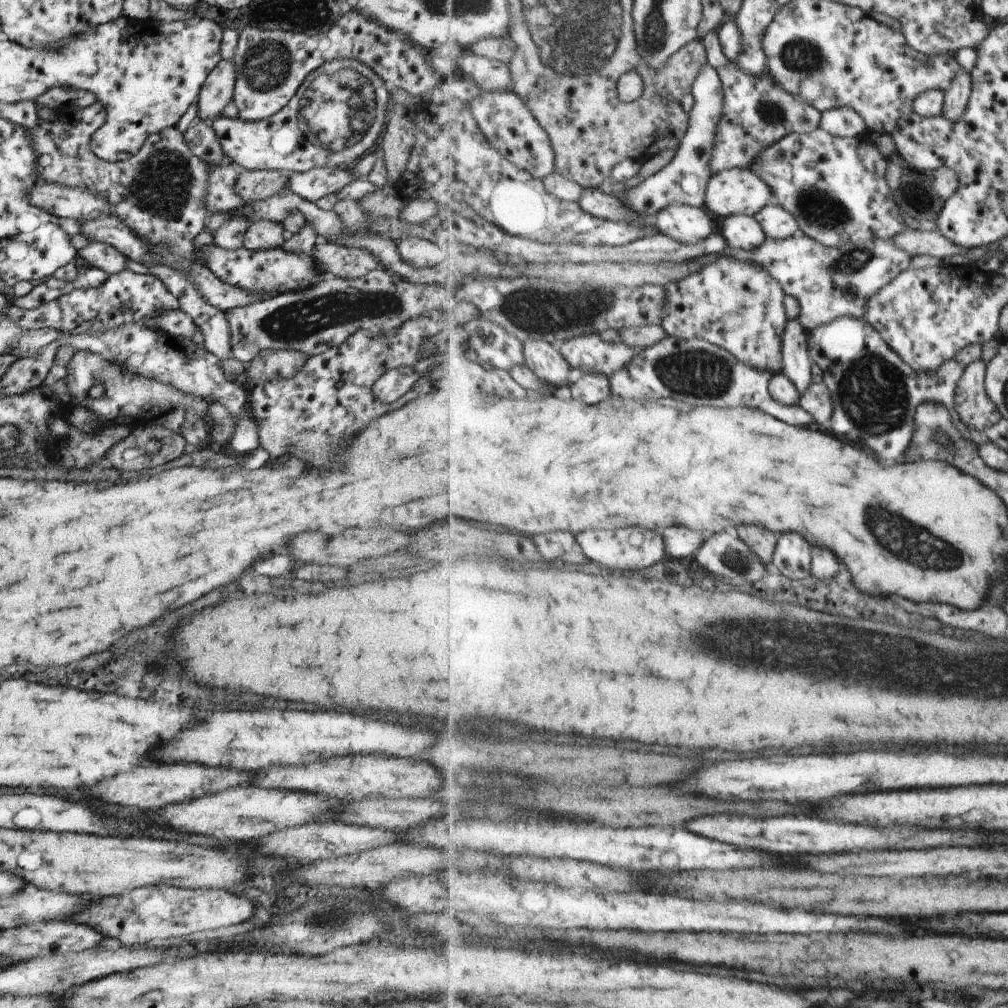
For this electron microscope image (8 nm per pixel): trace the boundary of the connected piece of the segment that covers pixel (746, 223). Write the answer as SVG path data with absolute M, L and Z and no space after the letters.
M731 215L723 220L722 233L729 246L748 251L759 248L768 237L759 221L749 215Z

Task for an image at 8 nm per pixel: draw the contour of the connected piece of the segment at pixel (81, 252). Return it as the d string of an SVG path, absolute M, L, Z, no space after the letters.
M90 242L76 250L74 264L101 269L107 274L121 272L125 268L126 258L113 247L103 243Z

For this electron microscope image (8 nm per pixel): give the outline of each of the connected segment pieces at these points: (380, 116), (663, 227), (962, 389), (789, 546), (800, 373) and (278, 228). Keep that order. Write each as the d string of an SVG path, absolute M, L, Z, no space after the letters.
M333 60L321 64L321 68L297 88L297 96L293 96L289 108L283 107L268 119L255 122L219 115L211 120L210 125L222 151L238 169L298 173L323 167L349 169L355 160L379 144L390 105L388 91L389 87L367 66L353 60Z
M673 203L662 208L654 222L659 232L679 242L695 244L713 234L713 217L704 207Z
M972 362L966 366L964 378L956 390L956 409L960 419L979 431L995 426L1004 417L988 395L987 373L988 363Z
M783 534L774 555L773 569L793 580L805 580L812 574L811 546L799 534Z
M800 317L788 319L788 326L784 332L784 371L799 389L801 394L814 381L811 374L814 361L812 360L808 335Z
M268 220L255 221L243 233L242 246L252 251L266 251L283 245L284 228L281 223Z

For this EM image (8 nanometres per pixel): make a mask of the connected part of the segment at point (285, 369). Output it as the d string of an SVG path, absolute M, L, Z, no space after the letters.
M274 350L255 357L245 365L242 382L249 388L271 381L274 377L289 379L305 364L301 351Z

